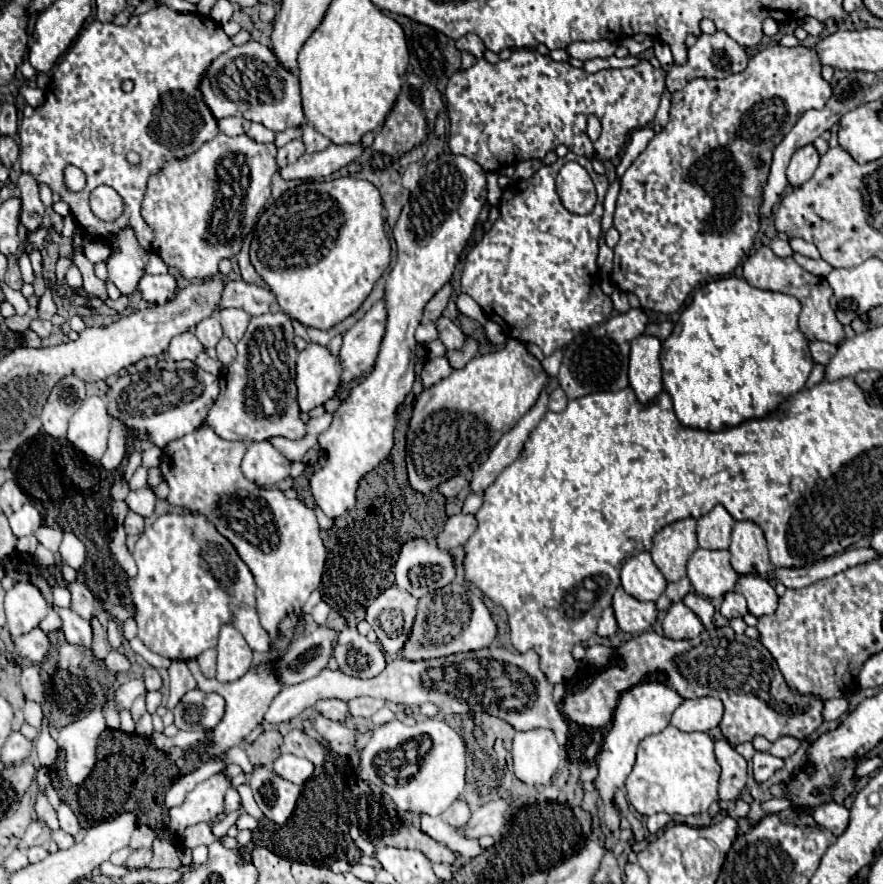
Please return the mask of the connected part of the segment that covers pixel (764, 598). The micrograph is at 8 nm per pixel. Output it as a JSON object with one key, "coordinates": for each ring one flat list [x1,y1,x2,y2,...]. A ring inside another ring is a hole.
{"coordinates":[[739,575,739,589,747,599,749,613,755,617,771,615,777,607,777,593,773,585,755,575]]}

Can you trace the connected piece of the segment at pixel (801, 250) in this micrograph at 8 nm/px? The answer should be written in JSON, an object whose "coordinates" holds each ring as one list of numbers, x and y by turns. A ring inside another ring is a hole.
{"coordinates":[[791,239,789,243,799,255,805,255,805,257,811,257,811,259,821,259,821,255,819,255,819,251,817,251,817,247,813,243,807,243,803,239]]}

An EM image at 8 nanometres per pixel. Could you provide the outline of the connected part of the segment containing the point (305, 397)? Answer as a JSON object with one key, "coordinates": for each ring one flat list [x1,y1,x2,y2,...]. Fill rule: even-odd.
{"coordinates":[[309,343,305,351,297,355,297,403,301,413,309,413,313,407,323,405,339,385,341,363,325,347]]}

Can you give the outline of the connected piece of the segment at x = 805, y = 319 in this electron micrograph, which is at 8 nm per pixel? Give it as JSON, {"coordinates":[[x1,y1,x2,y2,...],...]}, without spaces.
{"coordinates":[[759,247,747,261,743,263,743,277,749,285,757,289,767,291,779,291,793,295,801,303,801,315,799,315,799,329,809,341,827,341,827,343,841,343,845,339,843,325,837,321,829,297,833,295,829,283,823,277,815,277,809,271,805,271,793,257,777,257,769,247]]}

